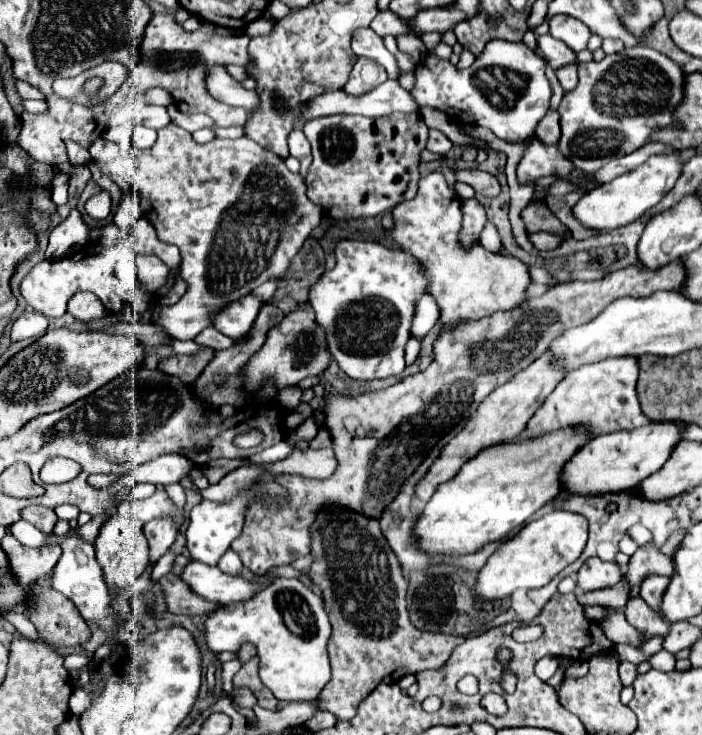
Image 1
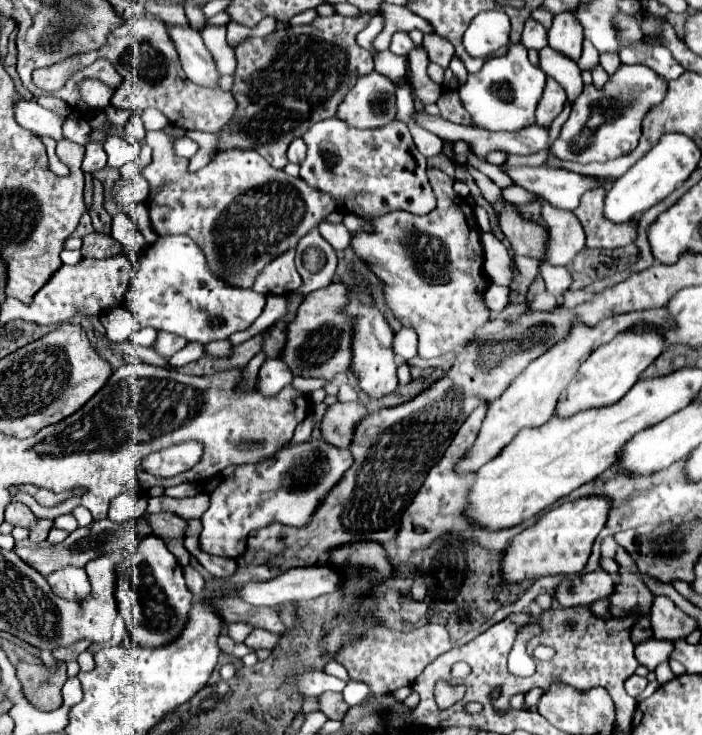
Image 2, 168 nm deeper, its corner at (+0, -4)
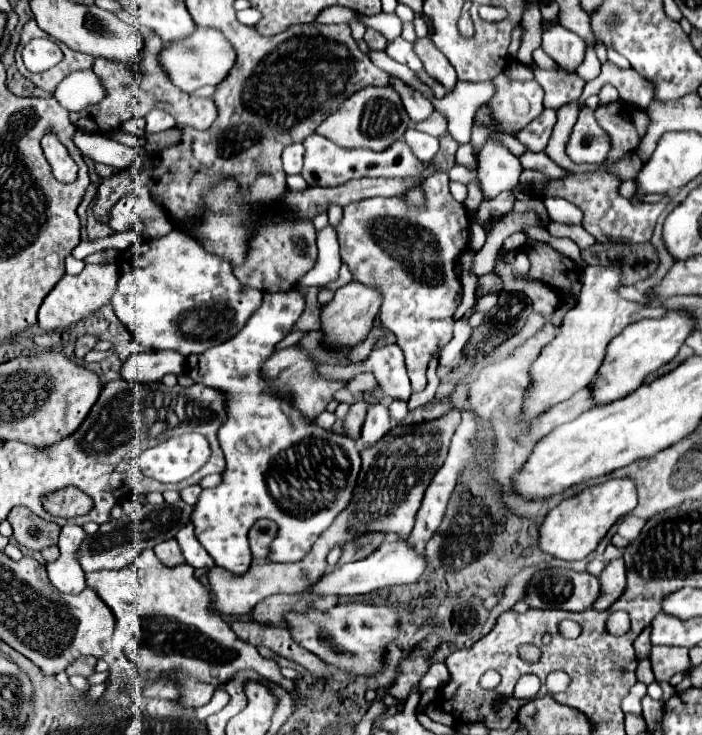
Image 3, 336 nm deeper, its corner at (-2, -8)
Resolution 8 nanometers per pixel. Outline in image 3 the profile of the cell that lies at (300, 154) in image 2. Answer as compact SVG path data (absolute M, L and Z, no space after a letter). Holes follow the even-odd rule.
M289 144L283 150L283 166L287 174L299 174L303 168L303 144Z

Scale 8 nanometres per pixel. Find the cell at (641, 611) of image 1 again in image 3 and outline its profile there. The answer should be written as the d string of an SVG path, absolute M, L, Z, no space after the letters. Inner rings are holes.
M623 558L609 562L607 568L603 570L603 574L599 576L599 582L601 582L601 596L593 608L609 610L609 606L621 598L621 594L625 592L625 586L627 586L627 570L625 570Z

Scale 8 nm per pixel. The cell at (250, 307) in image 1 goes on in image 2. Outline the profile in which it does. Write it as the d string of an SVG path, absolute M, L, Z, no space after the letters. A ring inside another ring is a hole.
M159 236L141 252L141 264L137 266L135 278L131 280L125 292L125 306L141 328L151 326L155 330L165 330L183 336L187 342L207 344L211 340L229 338L239 330L247 330L263 312L265 296L253 292L251 288L237 288L223 282L209 268L203 250L189 236Z

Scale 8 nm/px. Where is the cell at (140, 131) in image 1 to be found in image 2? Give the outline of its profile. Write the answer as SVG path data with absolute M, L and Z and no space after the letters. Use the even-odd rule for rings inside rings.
M131 114L131 118L129 118L125 130L127 130L127 134L129 134L129 138L131 138L133 142L143 140L143 136L145 136L145 128L143 128L143 122L139 120L139 114Z

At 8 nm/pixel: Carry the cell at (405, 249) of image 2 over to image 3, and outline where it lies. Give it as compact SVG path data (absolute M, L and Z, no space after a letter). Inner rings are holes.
M435 172L429 178L425 178L423 180L423 190L425 190L425 196L427 196L427 204L421 206L421 208L409 208L409 206L405 206L405 202L401 198L367 198L367 200L355 202L355 204L347 204L343 208L343 220L337 226L337 236L339 236L339 244L341 244L341 260L349 264L349 270L351 270L353 278L357 278L365 286L371 286L371 288L379 290L381 296L383 296L383 316L379 312L379 318L397 336L397 344L405 352L405 362L407 362L407 370L409 370L413 392L419 392L419 390L425 388L425 384L427 384L427 366L429 366L433 354L443 350L443 346L453 338L453 326L455 326L453 316L455 316L455 312L459 308L459 298L461 298L461 292L463 292L463 284L455 276L455 266L457 266L457 260L461 258L461 254L469 250L469 224L471 224L467 208L451 196L451 192L449 192L449 176L445 172Z

